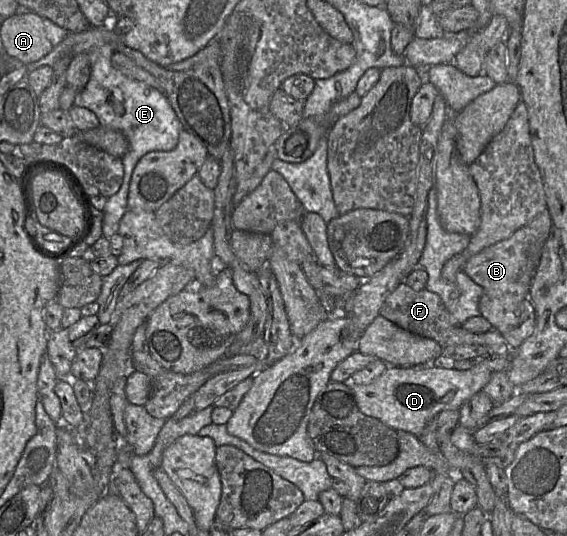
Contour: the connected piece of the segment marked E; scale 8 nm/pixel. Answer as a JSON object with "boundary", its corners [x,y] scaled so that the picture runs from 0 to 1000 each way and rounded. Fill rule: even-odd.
{"boundary":[[[78,35],[79,62],[85,75],[95,86],[93,93],[69,112],[69,125],[76,121],[92,123],[97,116],[113,104],[131,106],[143,99],[153,101],[159,114],[160,140],[152,160],[141,170],[134,181],[132,194],[136,198],[150,200],[169,213],[175,222],[176,233],[182,237],[203,241],[213,244],[228,263],[228,280],[215,293],[215,304],[219,310],[219,330],[215,345],[210,356],[194,366],[189,373],[189,379],[182,390],[182,422],[180,437],[187,444],[198,442],[203,435],[208,433],[212,412],[217,401],[222,397],[226,388],[226,364],[229,338],[236,313],[240,312],[245,299],[259,285],[266,282],[302,282],[305,280],[316,261],[316,250],[325,241],[321,229],[317,228],[310,209],[307,207],[298,185],[295,179],[277,168],[275,164],[249,153],[238,147],[228,146],[219,140],[210,131],[199,127],[196,119],[196,104],[199,99],[199,88],[189,84],[182,71],[183,54],[189,54],[189,49],[180,50],[160,50],[152,58],[141,62],[122,62],[118,56],[108,52],[88,37]],[[224,181],[224,185],[215,187],[213,205],[206,205],[206,200],[201,200],[201,183],[215,187],[215,183]]]}

